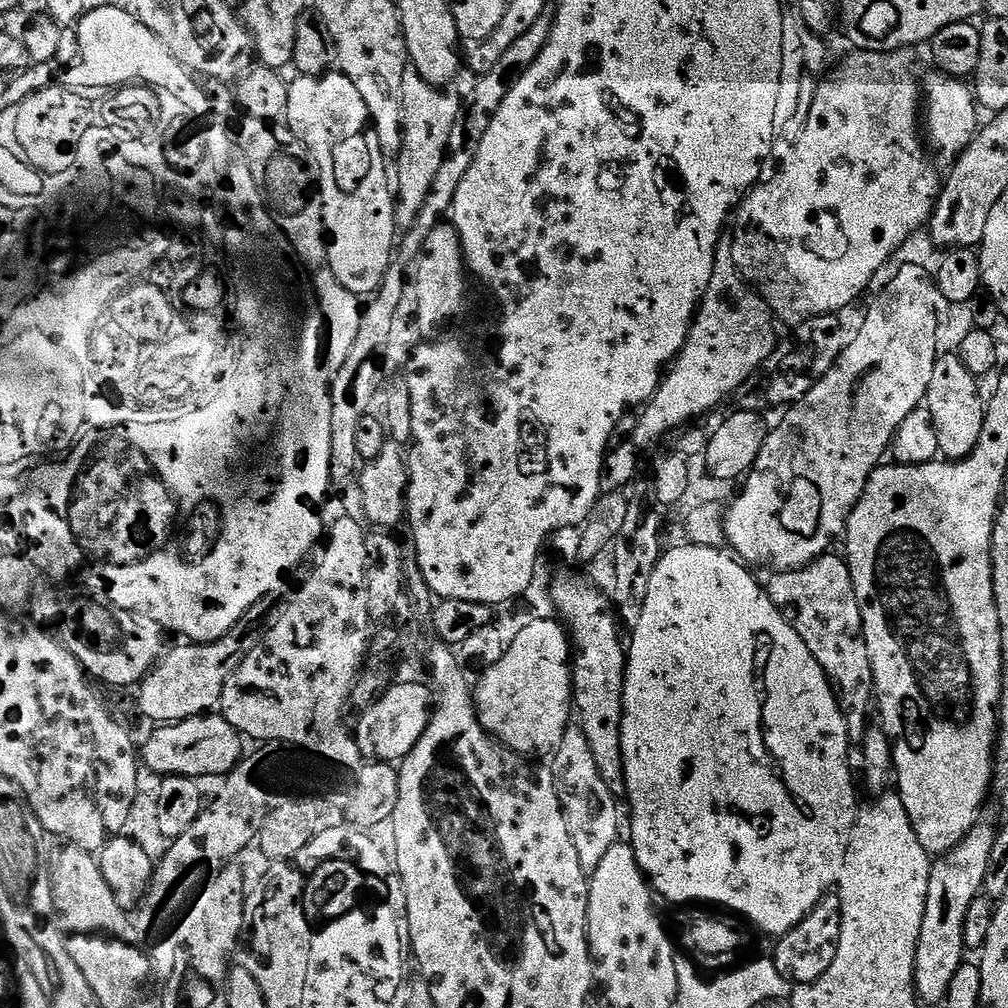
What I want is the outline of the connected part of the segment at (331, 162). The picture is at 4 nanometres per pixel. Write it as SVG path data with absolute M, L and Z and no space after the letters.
M333 70L323 76L302 76L297 75L296 81L288 84L288 111L286 113L286 123L291 128L297 141L304 145L304 149L308 151L314 158L314 162L320 171L320 191L319 196L322 198L324 205L322 206L322 218L324 219L324 234L328 241L328 258L326 261L327 271L334 274L334 278L338 278L338 282L342 282L342 286L346 286L346 290L350 290L350 294L361 298L371 297L377 293L383 286L384 276L388 268L394 261L392 251L398 248L398 238L396 242L396 234L398 227L396 223L396 197L394 195L394 184L390 179L390 168L384 165L385 149L380 147L378 142L378 134L372 126L372 120L368 117L366 110L366 102L362 102L362 94L358 94L358 86L354 86L354 82L350 82L350 78L346 78L344 73L339 70Z

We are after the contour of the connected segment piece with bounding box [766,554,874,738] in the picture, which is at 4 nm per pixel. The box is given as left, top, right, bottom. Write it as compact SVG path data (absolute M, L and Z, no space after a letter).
M825 554L811 560L807 568L780 570L769 575L772 577L768 584L766 580L766 591L777 610L788 619L790 626L794 626L802 642L806 642L818 666L822 666L840 704L840 713L848 723L849 737L863 737L868 707L874 704L872 658L864 641L864 623L847 559L840 557L839 560L832 555Z

